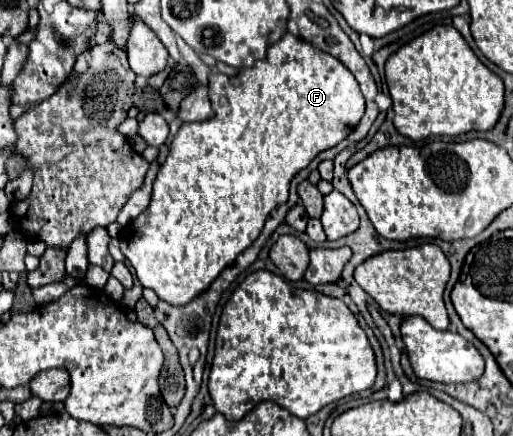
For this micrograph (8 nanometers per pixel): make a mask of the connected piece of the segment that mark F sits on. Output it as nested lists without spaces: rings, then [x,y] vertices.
[[[290,31],[268,47],[266,59],[256,61],[254,67],[242,67],[232,77],[218,71],[210,73],[208,97],[214,117],[204,123],[182,123],[170,143],[166,163],[156,175],[150,205],[118,235],[120,249],[132,263],[142,287],[154,289],[162,301],[172,305],[186,305],[206,291],[220,271],[232,265],[260,235],[270,211],[288,201],[292,177],[320,151],[338,145],[350,135],[364,115],[364,97],[352,73],[338,59],[316,51],[316,47]]]

